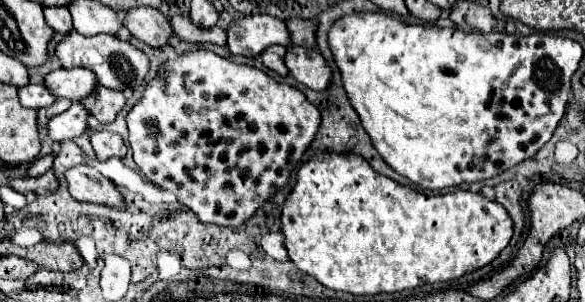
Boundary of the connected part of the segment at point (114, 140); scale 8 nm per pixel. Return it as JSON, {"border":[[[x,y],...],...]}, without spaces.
{"border":[[[101,130],[101,132],[91,132],[89,134],[89,142],[97,154],[97,158],[103,162],[103,160],[109,160],[109,158],[123,158],[125,152],[127,152],[127,146],[123,142],[123,138],[115,132],[107,132],[107,130]]]}

